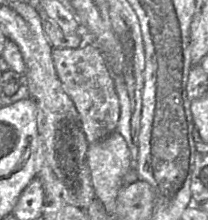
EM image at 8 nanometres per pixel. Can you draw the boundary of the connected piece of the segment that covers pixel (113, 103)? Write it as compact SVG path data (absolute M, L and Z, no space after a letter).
M86 42L78 48L53 48L52 59L63 89L79 113L88 143L96 143L114 132L120 116L120 103L108 62L98 46Z

